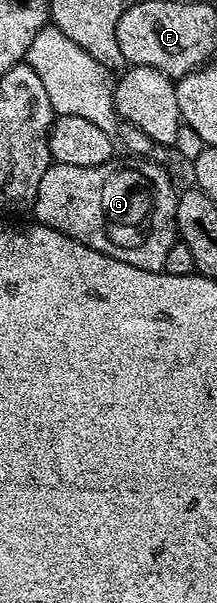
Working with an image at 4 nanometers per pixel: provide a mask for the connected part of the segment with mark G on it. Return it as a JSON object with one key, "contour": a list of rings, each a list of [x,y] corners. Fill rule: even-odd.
{"contour":[[[138,160],[135,166],[116,161],[90,167],[54,162],[40,176],[32,214],[41,225],[96,252],[141,270],[161,271],[164,256],[176,240],[178,194],[153,160]]]}

